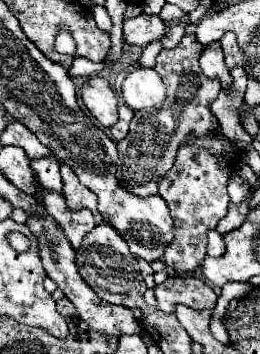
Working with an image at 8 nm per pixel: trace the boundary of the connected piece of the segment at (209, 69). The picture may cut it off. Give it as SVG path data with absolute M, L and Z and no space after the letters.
M219 41L203 47L203 53L201 53L199 63L201 63L201 69L203 69L203 73L207 77L221 81L223 91L229 91L231 89L233 77L231 77L227 65L225 65L225 57L223 57L223 49L221 49L221 43Z

